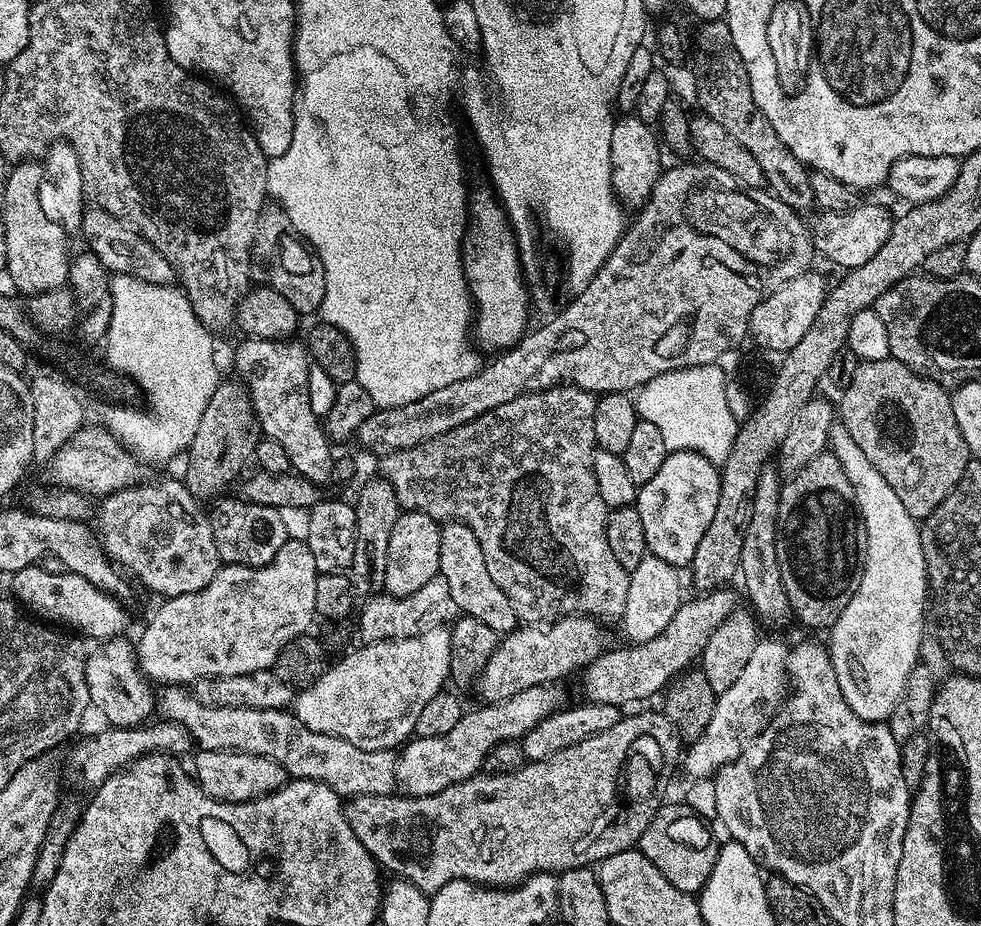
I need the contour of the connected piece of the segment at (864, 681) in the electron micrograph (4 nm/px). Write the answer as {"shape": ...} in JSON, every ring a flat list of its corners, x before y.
{"shape":[[836,422,829,427,828,448,842,464,846,482,850,482,862,525,864,569,854,598,846,602,846,610,838,614,838,622,831,626,832,637,826,640,826,647,846,706,858,718,884,722,903,699,907,678,920,659,920,644,926,639,924,604,926,608,930,593,920,524,902,506,890,482,878,474,858,442,850,438,850,430,844,424]]}

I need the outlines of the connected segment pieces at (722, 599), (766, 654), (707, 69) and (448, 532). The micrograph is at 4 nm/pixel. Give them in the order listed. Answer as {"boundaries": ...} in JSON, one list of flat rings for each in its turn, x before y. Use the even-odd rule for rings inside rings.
{"boundaries":[[[721,586,697,595,697,600,685,599,674,618,656,638,641,644,629,643,628,648,609,647,601,652,593,664,583,669,583,699,593,704,627,706,635,700,648,700,655,692,663,693,681,672,691,669,699,661,710,634,726,622,731,612,737,611,736,596,730,589]],[[757,639,754,654,746,661,746,667,743,668,742,675,735,680,734,686,730,686,730,690,717,695,714,714,710,714,710,722,707,723,706,730,702,730,700,737,691,741,683,753,682,768,684,764,684,768,689,772,689,777,692,780,707,780,715,777,720,769,725,768,734,758,738,758,741,748,748,741,753,740,770,723,772,717,780,709,781,704,784,703,786,693,790,688,790,681,786,671,789,651,789,645,787,643,784,645,780,640]],[[727,19,705,20,699,27,696,32,696,53,693,51,690,56,691,63,696,63,696,100,700,103,699,111,714,118,718,126,722,126,740,145,746,146,750,154,754,154,758,166,762,166,764,183,772,195,793,208,797,214,804,214,807,208,813,207,809,169,805,161,799,160,786,146,786,142,778,138,774,126,770,126,762,110,758,110,750,90,746,66,730,38]],[[455,522,445,523,440,530,438,558,439,576,446,578,453,605,463,615,478,618,478,622,490,626,490,630,498,634,516,631,518,621,514,606,510,606,510,598,506,598,506,594,498,590,498,582,490,578,490,570,486,570,486,558,482,558,482,546,478,546,478,538,474,538,474,530,470,530,470,526]]]}

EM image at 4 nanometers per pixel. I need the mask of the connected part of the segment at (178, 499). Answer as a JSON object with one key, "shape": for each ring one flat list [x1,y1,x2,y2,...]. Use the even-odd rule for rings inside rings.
{"shape":[[183,479,148,483,141,482,132,488,118,490,103,497,97,503,100,505,95,505,94,531,100,547,121,573,127,574,133,581,136,579,142,587,157,592,160,598,202,590,219,574,222,567,218,546,214,546,214,530,209,513,200,509,203,508,201,501,189,495]]}

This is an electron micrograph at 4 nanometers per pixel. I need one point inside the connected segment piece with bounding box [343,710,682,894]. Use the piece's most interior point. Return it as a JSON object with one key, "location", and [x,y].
{"location":[572,810]}

